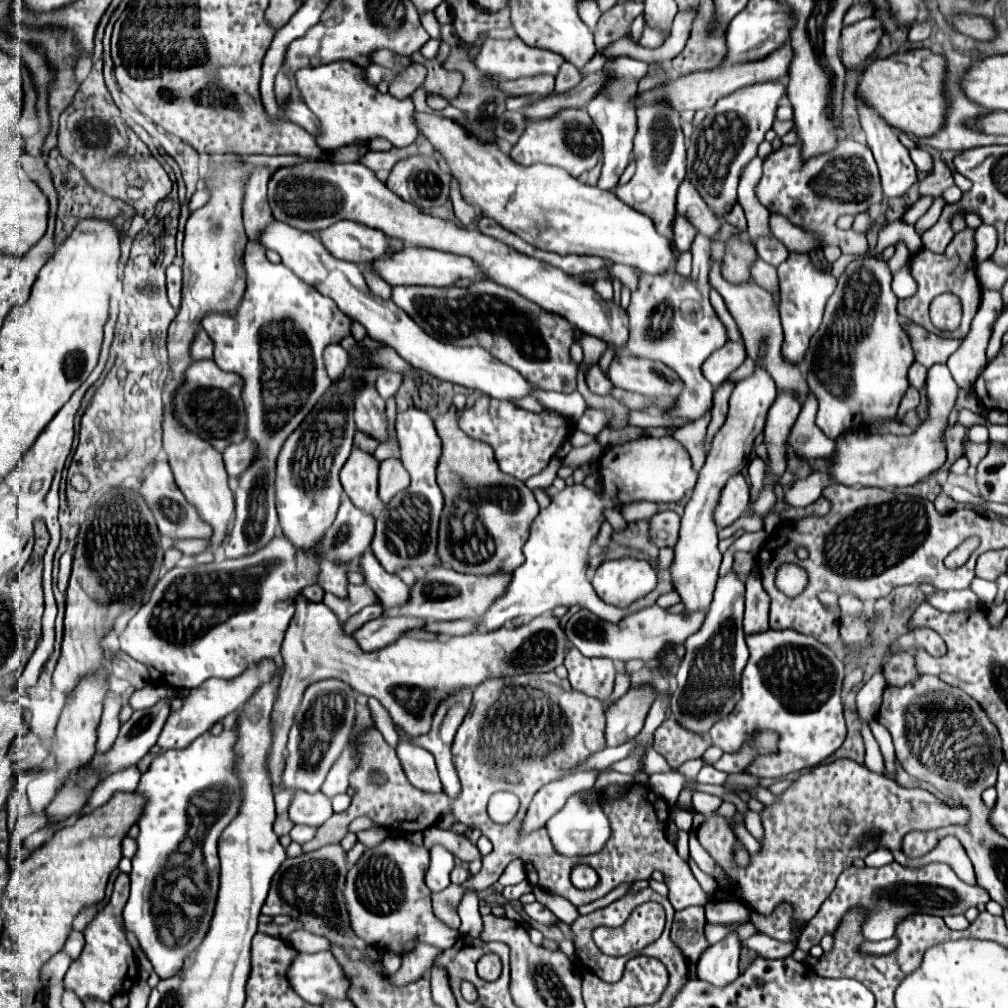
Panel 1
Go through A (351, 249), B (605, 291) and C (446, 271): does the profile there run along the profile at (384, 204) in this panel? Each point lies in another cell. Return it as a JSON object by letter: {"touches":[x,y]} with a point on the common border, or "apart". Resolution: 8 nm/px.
{"A":{"touches":[356,222]},"B":{"touches":[599,294]},"C":{"touches":[452,253]}}

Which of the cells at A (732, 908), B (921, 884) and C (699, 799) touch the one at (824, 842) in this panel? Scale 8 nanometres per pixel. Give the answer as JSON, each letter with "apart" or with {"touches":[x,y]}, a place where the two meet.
{"A":{"touches":[743,902]},"B":{"touches":[829,895]},"C":{"touches":[710,812]}}

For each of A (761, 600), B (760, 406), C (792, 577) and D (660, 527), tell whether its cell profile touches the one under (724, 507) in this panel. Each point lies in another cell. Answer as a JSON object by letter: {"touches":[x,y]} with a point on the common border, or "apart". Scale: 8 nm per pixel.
{"A":"apart","B":{"touches":[720,496]},"C":"apart","D":"apart"}

